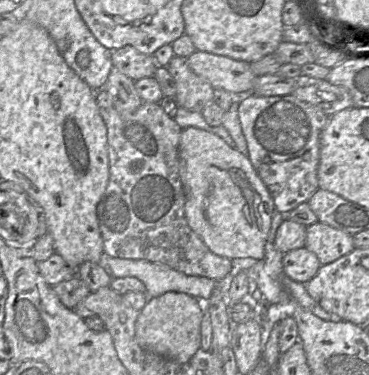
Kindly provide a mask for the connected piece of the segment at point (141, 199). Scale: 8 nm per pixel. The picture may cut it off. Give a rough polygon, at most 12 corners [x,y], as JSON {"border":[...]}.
{"border":[[158,103],[107,128],[103,252],[223,279],[185,218],[183,129]]}

